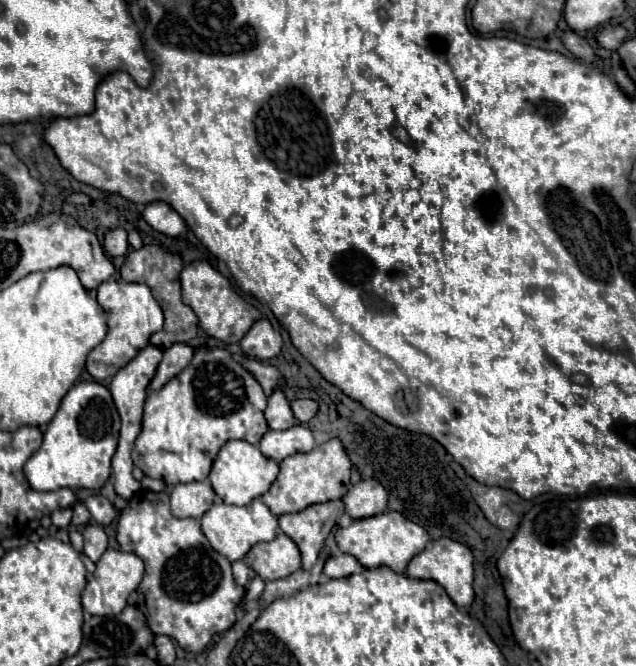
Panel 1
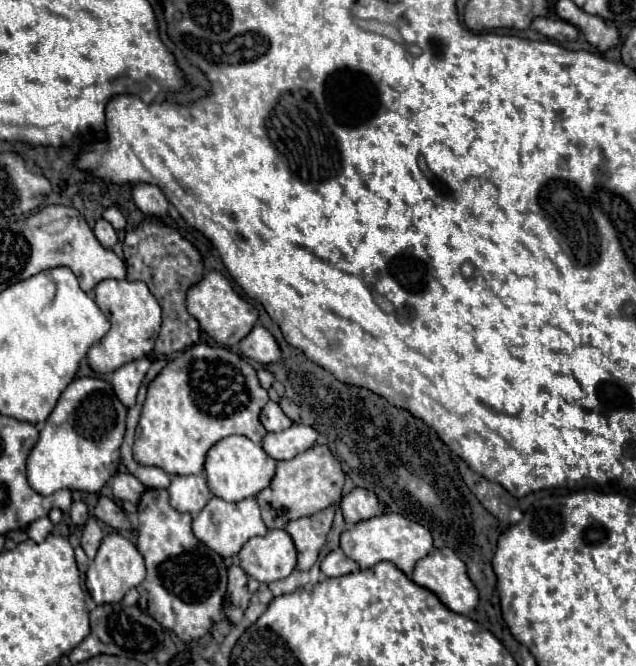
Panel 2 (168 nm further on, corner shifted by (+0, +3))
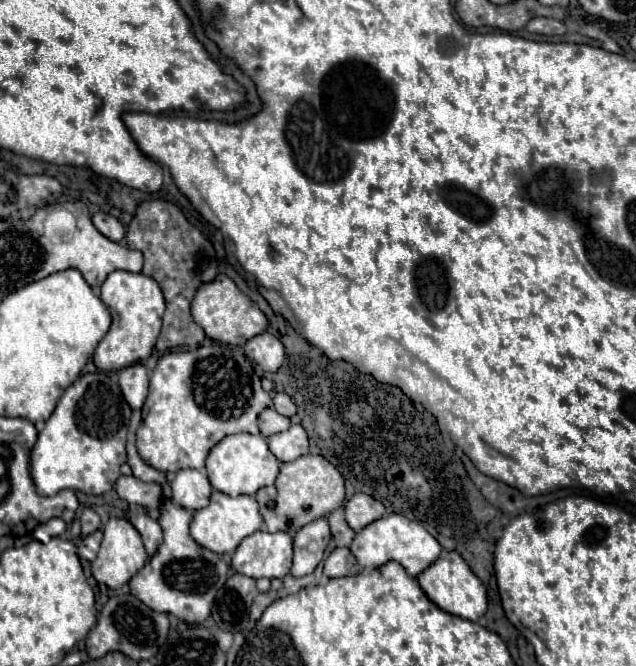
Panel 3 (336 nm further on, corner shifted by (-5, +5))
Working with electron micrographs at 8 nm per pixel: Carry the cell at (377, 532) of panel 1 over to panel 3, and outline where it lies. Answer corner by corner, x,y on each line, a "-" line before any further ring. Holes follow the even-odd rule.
389,514
365,526
355,536
351,544
351,552
357,558
357,562
365,568
381,568
383,564
393,560
393,562
399,562
409,572
409,576
415,578
439,558
441,546
419,522
413,522
401,514

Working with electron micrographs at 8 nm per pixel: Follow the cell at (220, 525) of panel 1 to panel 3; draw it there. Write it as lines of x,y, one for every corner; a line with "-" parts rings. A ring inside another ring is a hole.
213,492
211,494
211,504
207,508
201,508
197,512
193,512
193,520
191,520
191,536
197,544
201,544
203,548
209,548
215,554
233,554
237,544
257,532
261,528
263,520
259,514
259,506
257,500
253,496
227,496
223,492

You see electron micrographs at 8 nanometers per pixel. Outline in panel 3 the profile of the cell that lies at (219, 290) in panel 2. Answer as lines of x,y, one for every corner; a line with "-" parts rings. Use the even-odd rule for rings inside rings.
219,274
213,282
203,284
197,290
191,304
191,314
193,314
193,320
205,330
205,334
211,340
233,344
233,346
243,346
245,340
251,340
253,336
265,332
267,328
267,318
259,310
259,306
247,294
243,294
237,288
237,284
225,274

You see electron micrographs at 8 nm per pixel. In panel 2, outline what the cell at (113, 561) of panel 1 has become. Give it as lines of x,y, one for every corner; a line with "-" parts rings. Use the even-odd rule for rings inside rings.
112,532
104,538
104,542
100,544
100,550
96,554
96,558
90,562
88,572
86,572
86,588
92,596
92,600
96,604
112,604
112,602
122,602
124,594
138,586
146,576
146,566
144,566
144,558
140,556
140,552
136,550
136,546
122,538
120,534

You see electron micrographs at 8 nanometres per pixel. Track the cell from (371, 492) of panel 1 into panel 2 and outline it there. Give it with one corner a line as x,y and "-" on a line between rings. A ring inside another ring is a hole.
354,488
352,492
348,492
342,498
340,508
344,512
344,520
350,520
352,524
380,514
380,504
376,494
368,492
366,488

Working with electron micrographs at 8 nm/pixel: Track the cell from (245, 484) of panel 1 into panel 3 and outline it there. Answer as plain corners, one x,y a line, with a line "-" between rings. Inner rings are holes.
253,434
225,436
225,440
211,448
205,466
211,486
227,496
255,494
259,488
271,486
279,474
279,460
267,448
267,440
263,436

